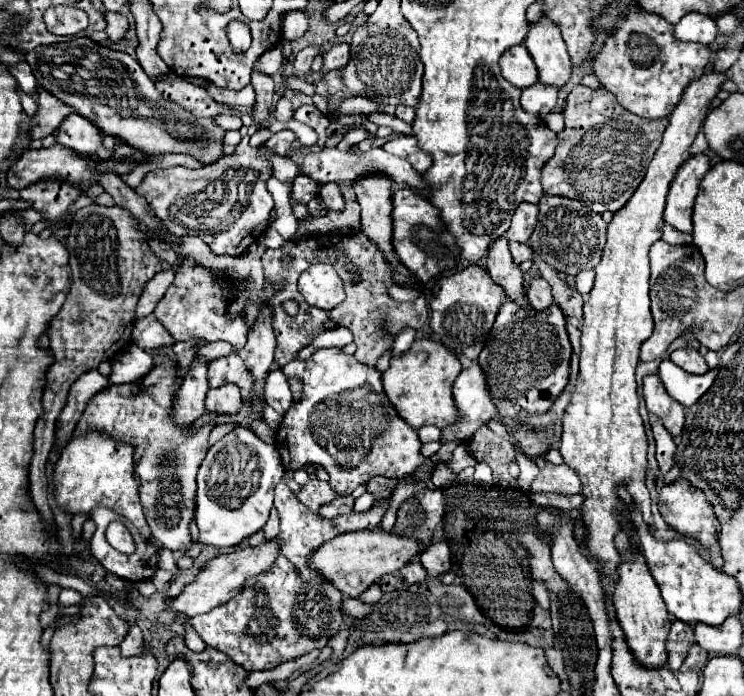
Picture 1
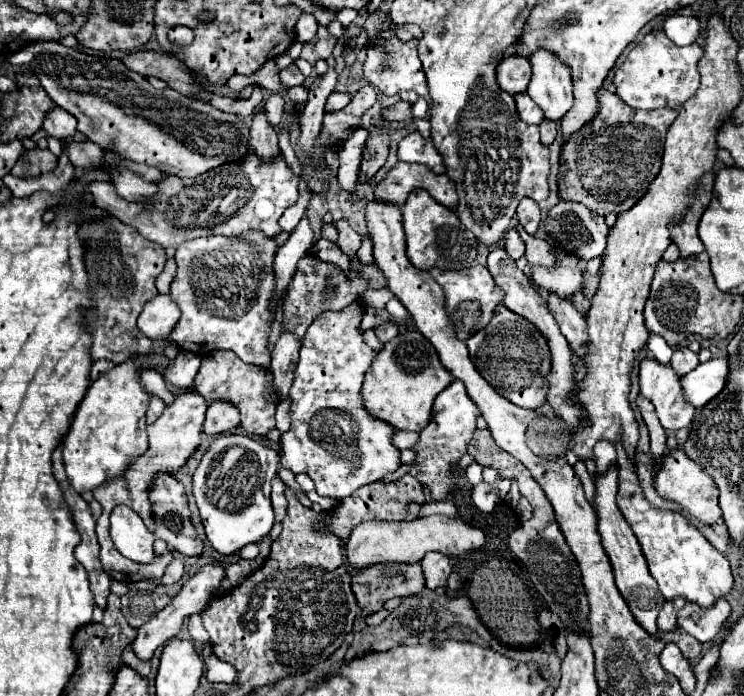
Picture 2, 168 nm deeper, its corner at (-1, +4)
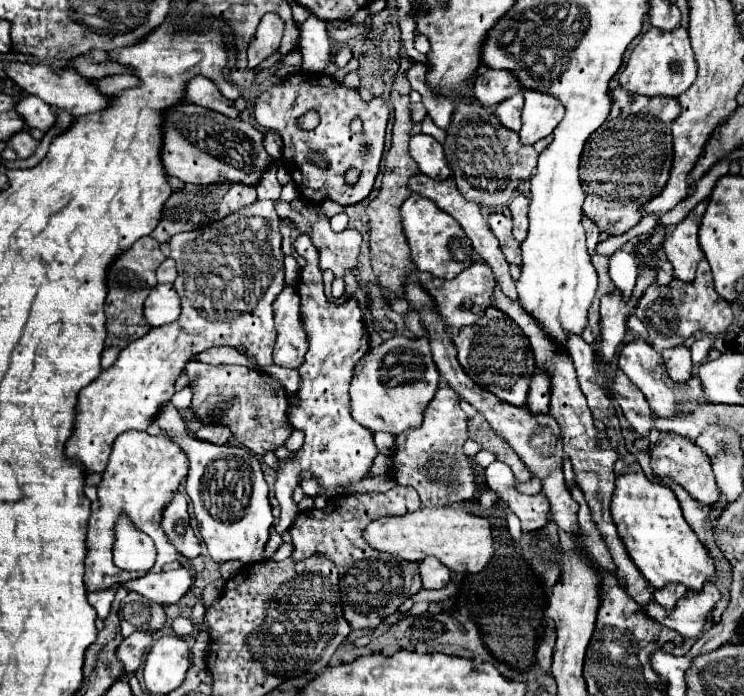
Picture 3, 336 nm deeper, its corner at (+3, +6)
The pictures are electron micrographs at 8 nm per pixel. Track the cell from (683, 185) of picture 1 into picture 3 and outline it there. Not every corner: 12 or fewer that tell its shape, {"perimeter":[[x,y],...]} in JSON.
{"perimeter":[[692,209],[664,241],[676,279],[692,281],[704,257]]}

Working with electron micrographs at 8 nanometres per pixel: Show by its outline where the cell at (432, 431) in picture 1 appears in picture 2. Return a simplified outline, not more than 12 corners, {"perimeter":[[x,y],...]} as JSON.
{"perimeter":[[396,431],[392,443],[396,449],[410,449],[418,433]]}

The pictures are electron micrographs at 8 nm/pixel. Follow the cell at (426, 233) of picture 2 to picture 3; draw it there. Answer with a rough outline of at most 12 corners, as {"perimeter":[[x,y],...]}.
{"perimeter":[[414,193],[402,229],[416,271],[450,279],[472,265],[458,221]]}

